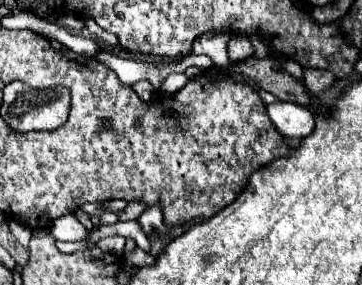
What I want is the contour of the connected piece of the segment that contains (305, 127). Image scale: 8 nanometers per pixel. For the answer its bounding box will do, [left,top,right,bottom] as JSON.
[268,100,314,138]

